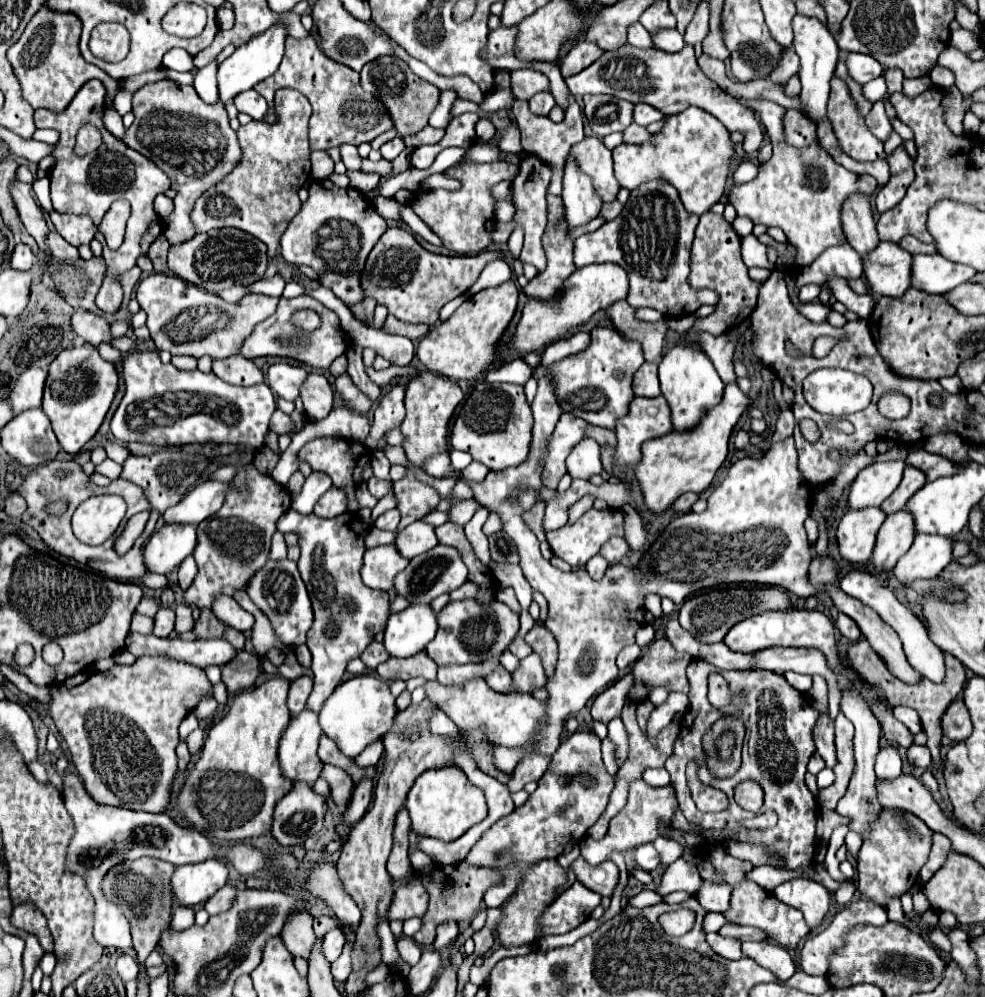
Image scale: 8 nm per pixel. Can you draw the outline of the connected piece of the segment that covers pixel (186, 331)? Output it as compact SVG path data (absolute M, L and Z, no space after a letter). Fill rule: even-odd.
M150 274L138 286L138 304L148 314L148 330L156 344L156 350L168 350L170 354L188 354L200 358L204 354L212 358L228 358L238 354L240 342L244 342L272 312L276 312L280 298L248 294L242 300L230 304L216 294L210 294L190 282L184 282L168 274Z

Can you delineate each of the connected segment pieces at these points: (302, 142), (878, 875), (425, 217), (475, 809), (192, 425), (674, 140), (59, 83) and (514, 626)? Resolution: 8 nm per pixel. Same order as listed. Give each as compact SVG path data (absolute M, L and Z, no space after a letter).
M278 90L274 102L278 122L266 124L252 120L250 124L240 126L238 140L246 160L242 160L242 164L236 166L236 170L232 170L232 174L228 174L220 184L206 190L192 208L196 234L232 226L260 238L268 246L270 258L276 254L278 240L288 228L288 222L300 210L298 190L310 178L310 102L298 90Z
M882 810L876 826L872 826L872 834L868 834L868 840L864 840L858 854L858 890L882 906L886 906L886 896L900 896L908 892L916 884L918 872L928 858L932 834L934 832L914 814Z
M504 160L478 164L478 162L460 162L444 172L446 178L458 180L462 186L458 190L428 190L428 192L414 192L408 206L414 214L434 232L440 236L444 246L456 254L478 254L488 248L488 230L492 230L494 222L494 198L492 186L502 181L513 181L519 173L519 166L506 164Z
M454 764L436 770L426 770L410 788L406 808L410 812L412 828L418 836L432 836L444 842L458 838L476 822L482 822L488 812L484 792L478 786L474 786L466 778L466 774Z
M136 350L126 354L122 366L122 378L126 384L126 394L114 412L110 422L110 430L116 440L128 442L144 442L144 444L204 444L204 442L240 442L242 450L256 450L264 444L264 436L268 432L268 422L272 412L276 410L274 394L268 384L256 386L234 386L218 378L214 372L204 374L200 370L178 370L172 364L162 364L156 350Z
M692 106L680 114L668 116L668 122L664 124L664 128L658 134L652 136L652 142L646 142L640 146L638 144L620 144L618 148L612 150L612 154L614 154L614 174L616 174L616 180L622 188L632 190L634 186L638 186L642 182L648 182L652 178L662 178L662 180L676 186L676 190L680 192L682 204L690 214L702 216L724 194L730 158L734 152L732 152L732 144L730 144L730 132L724 128L724 124L720 120L716 120L712 114Z
M44 2L42 8L34 14L30 24L26 26L20 40L14 46L10 46L8 60L20 80L22 94L32 108L46 108L46 110L60 112L70 104L70 100L82 88L82 84L92 78L102 80L108 98L110 100L114 98L118 90L118 82L108 78L108 74L104 74L104 70L100 70L98 66L84 62L78 50L80 32L82 32L82 22L80 18L76 18L76 14L56 12L48 8L48 2Z
M478 600L448 602L438 612L438 622L440 622L440 630L436 638L426 646L428 656L438 666L470 664L470 662L500 658L508 650L510 642L516 638L520 628L518 614L500 600L492 600L488 604L480 604Z

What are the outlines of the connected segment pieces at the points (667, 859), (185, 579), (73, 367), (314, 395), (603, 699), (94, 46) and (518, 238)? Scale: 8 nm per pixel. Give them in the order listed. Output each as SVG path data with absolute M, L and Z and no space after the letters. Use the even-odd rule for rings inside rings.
M656 838L654 842L654 848L658 850L658 854L660 854L660 862L662 862L662 866L668 866L668 864L672 864L672 862L676 862L678 858L680 858L680 854L684 852L684 848L676 842L676 840L670 840L670 838Z
M194 556L184 558L184 562L178 566L178 584L180 586L190 586L192 580L196 578L196 572L198 572L198 566L194 562Z
M92 344L66 348L50 364L42 408L52 422L60 446L68 454L76 454L98 432L114 394L118 392L118 384L120 378L114 364L106 362Z
M310 372L308 382L304 382L304 394L300 396L308 420L322 420L330 414L330 402L334 402L334 392L332 384L322 372Z
M628 672L624 678L616 680L616 684L612 684L608 690L600 692L592 704L592 718L608 724L614 716L618 716L626 704L632 686L634 686L634 676L632 672Z
M102 22L92 30L90 50L105 61L122 61L130 50L130 34L118 22Z
M522 227L516 228L508 240L508 252L514 260L520 260L520 250L522 250Z

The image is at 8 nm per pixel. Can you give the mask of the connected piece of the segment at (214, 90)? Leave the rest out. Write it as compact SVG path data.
M214 60L204 68L196 70L194 88L204 102L216 102L218 100L217 69L218 64Z

